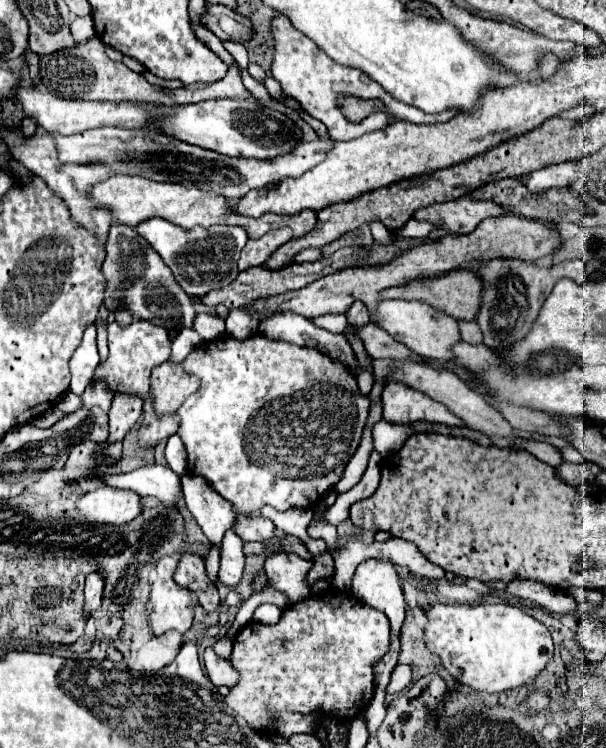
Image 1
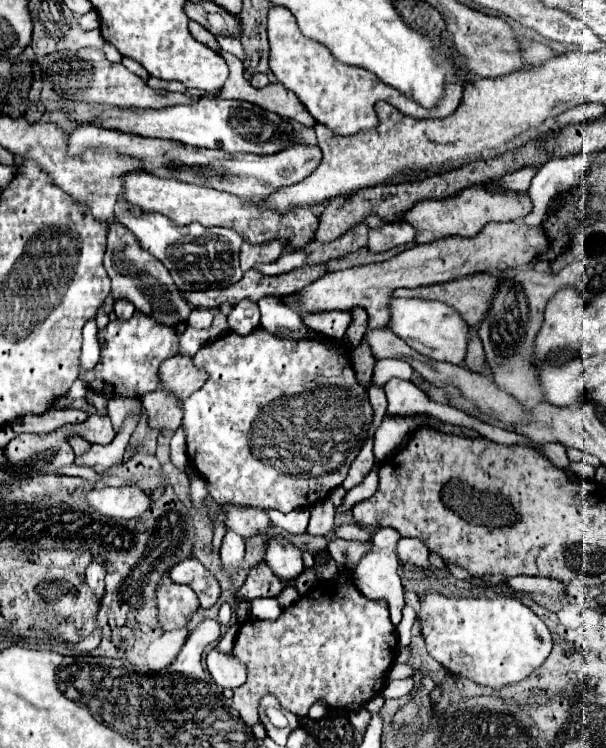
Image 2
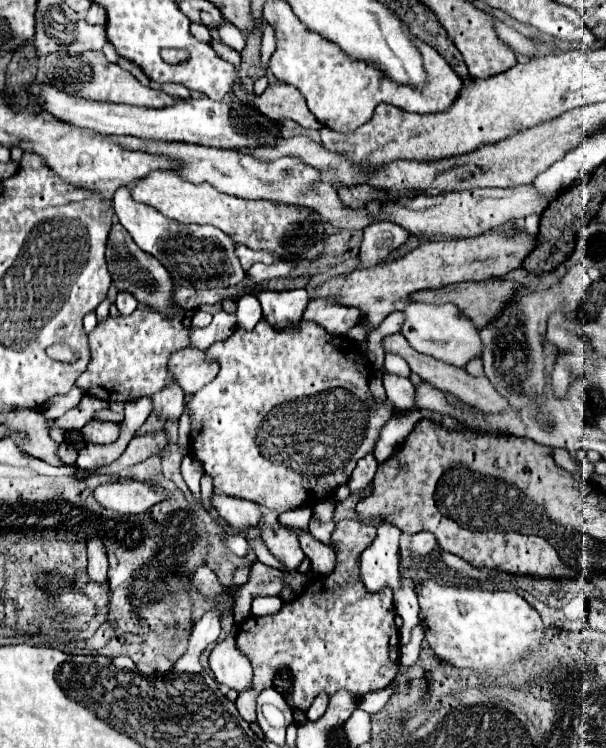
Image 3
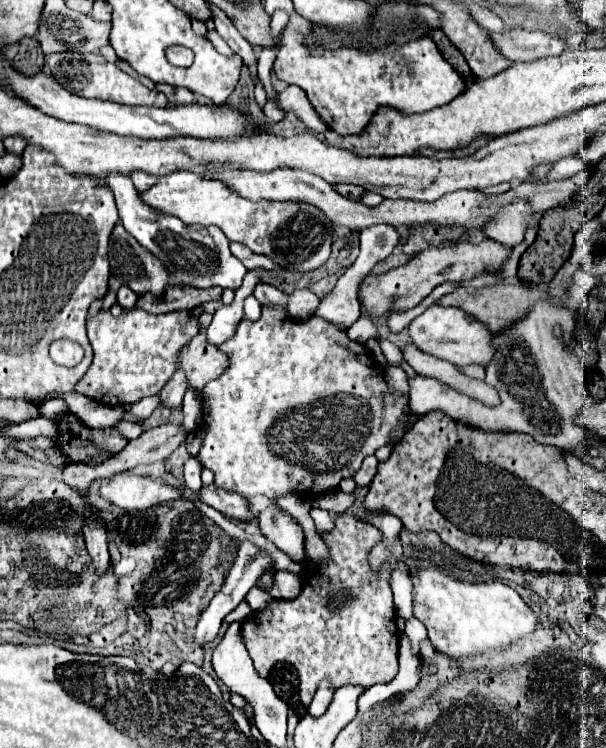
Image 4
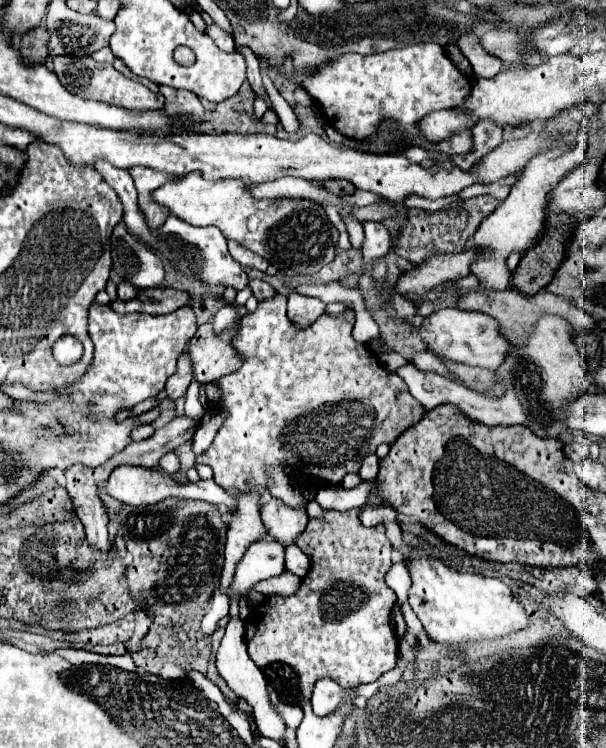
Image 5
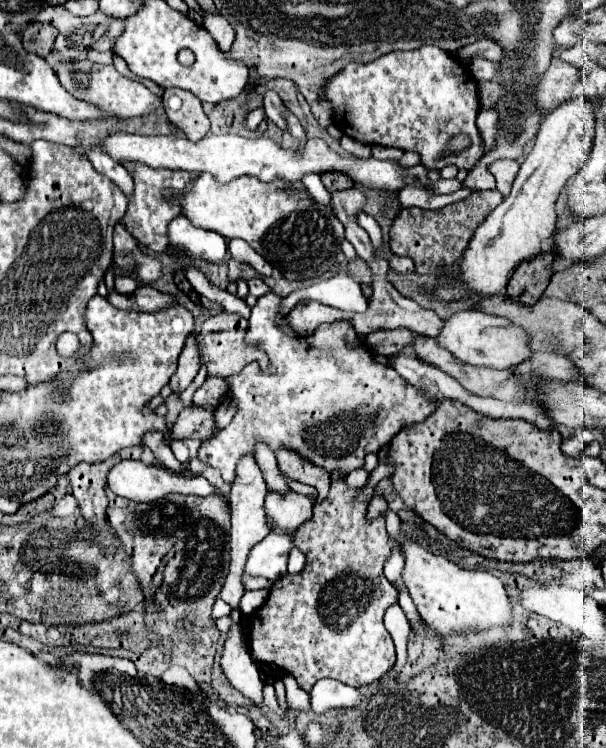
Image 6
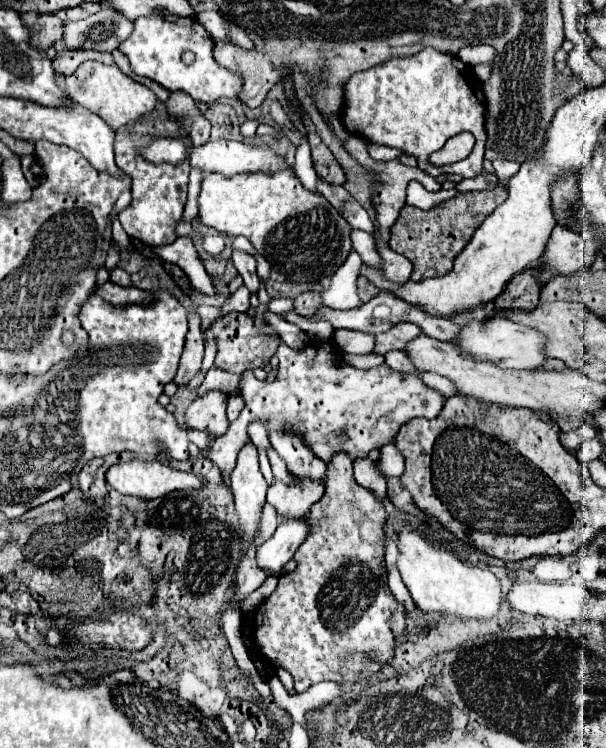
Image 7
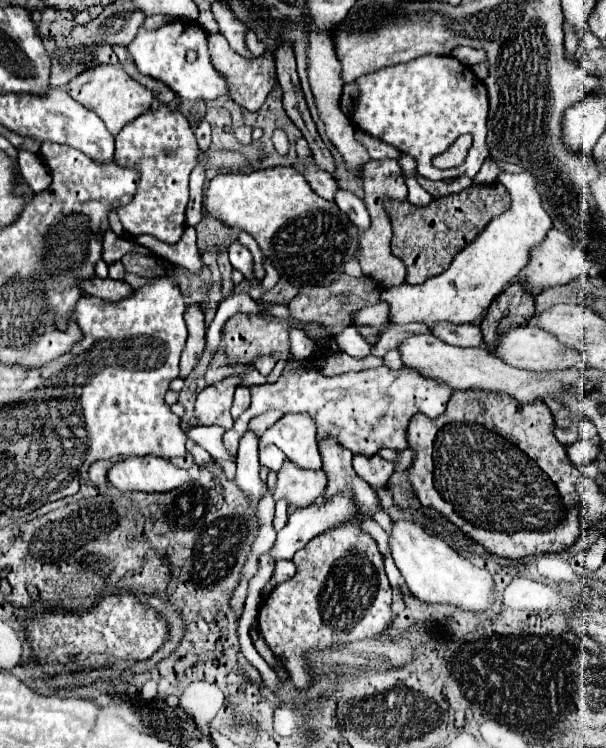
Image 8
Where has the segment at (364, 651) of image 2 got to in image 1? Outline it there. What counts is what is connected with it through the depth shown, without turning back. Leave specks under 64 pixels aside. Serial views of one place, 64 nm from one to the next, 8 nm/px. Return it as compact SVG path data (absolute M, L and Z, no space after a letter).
M330 588L324 594L312 594L308 600L288 606L278 624L264 626L258 622L248 622L236 634L230 662L240 674L240 680L230 688L224 702L256 732L272 732L276 716L286 711L302 714L320 712L330 718L360 716L374 696L372 664L386 654L388 638L390 622L384 612L358 602L358 598L354 598L350 592Z

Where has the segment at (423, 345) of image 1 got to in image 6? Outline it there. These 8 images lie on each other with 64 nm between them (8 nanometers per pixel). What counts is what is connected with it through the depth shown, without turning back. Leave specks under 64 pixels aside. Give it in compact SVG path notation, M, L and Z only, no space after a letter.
M462 310L456 314L450 314L442 320L440 334L434 338L442 348L452 352L460 362L472 364L472 366L488 366L496 370L512 368L526 360L530 356L528 348L528 336L522 328L516 328L506 318L490 316L480 310Z

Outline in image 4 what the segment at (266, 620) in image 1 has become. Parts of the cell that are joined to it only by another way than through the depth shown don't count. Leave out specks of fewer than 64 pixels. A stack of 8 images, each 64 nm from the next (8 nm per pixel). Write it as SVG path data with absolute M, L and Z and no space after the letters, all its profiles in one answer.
M252 588L246 596L246 602L248 606L252 608L252 612L260 612L260 610L266 610L276 598L272 598L268 592L260 590L260 588Z

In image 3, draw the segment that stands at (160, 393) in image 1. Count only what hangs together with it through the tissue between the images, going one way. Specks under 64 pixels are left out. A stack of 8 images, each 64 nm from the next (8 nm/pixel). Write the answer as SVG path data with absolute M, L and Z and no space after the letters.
M184 348L168 360L168 376L184 390L184 394L198 392L216 376L216 372L218 366L196 348Z

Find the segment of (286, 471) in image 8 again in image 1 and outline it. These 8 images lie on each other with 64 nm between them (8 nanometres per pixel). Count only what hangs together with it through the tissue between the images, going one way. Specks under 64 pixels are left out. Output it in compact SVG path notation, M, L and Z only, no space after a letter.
M276 552L266 560L264 572L268 578L268 586L280 590L288 598L288 606L292 606L310 596L306 576L312 566L312 560L304 560L296 554Z

